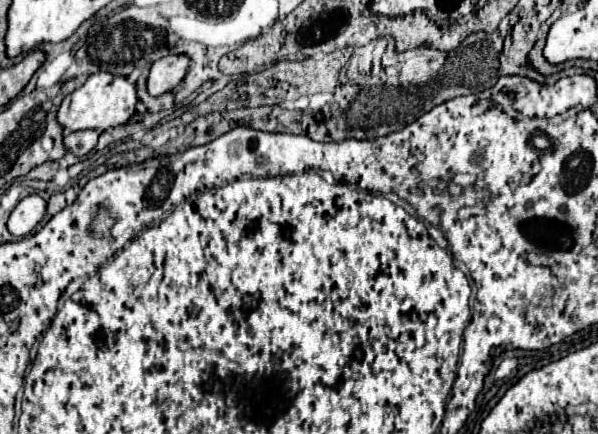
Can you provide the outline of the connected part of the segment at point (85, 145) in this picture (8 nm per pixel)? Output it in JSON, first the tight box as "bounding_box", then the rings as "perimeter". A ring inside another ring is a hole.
{"bounding_box":[63,131,99,157],"perimeter":[[[73,131],[65,135],[63,143],[73,155],[83,157],[97,145],[97,137],[99,137],[97,131]]]}

